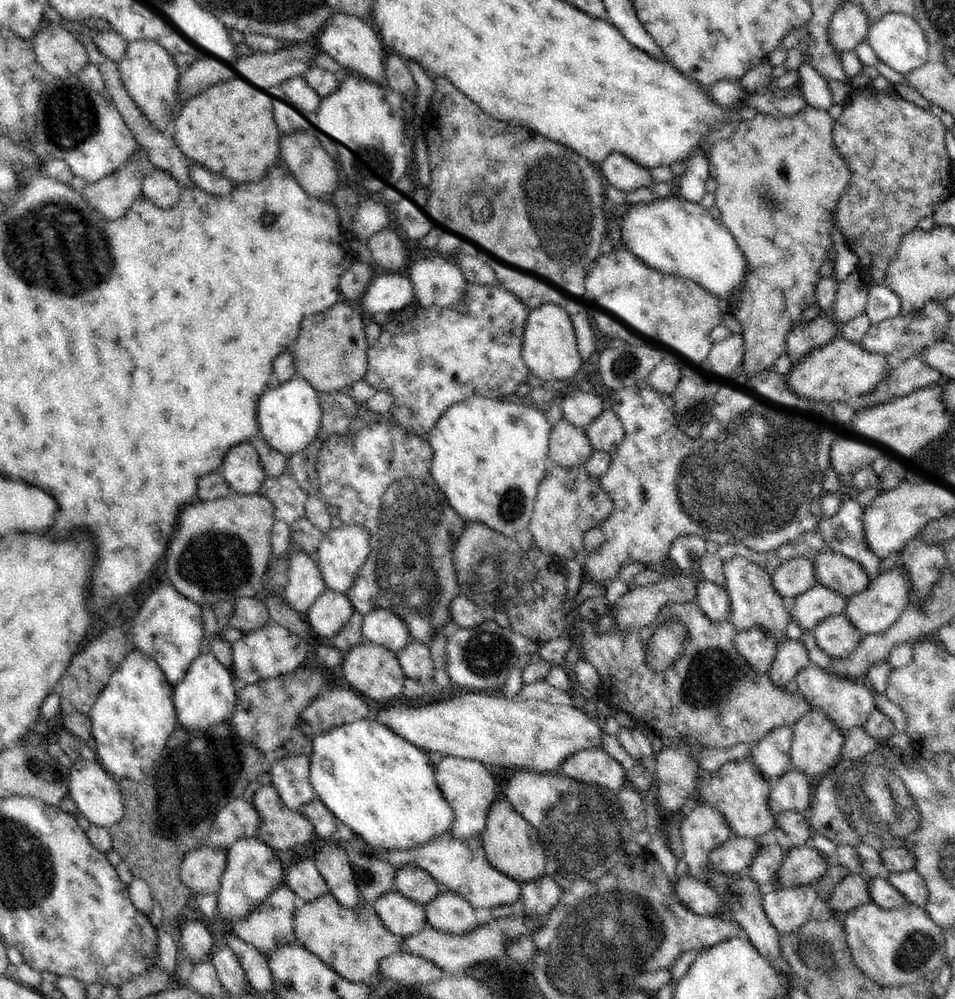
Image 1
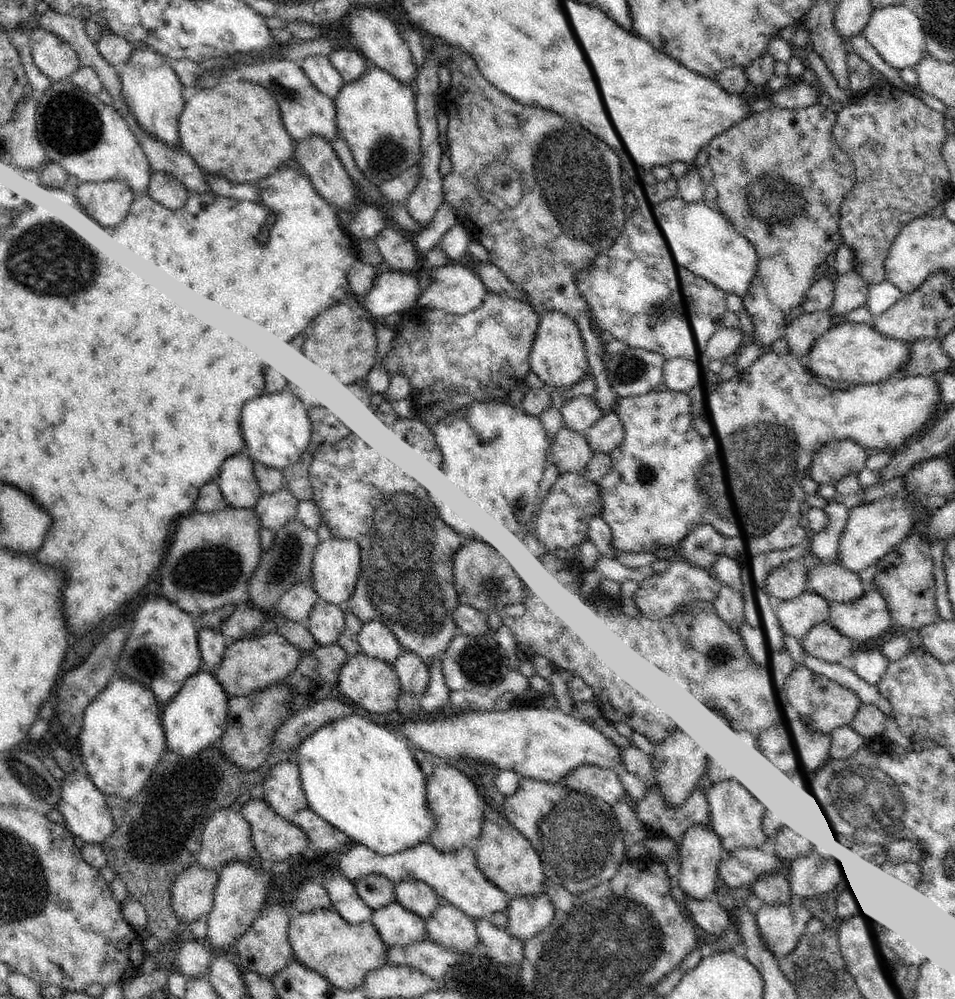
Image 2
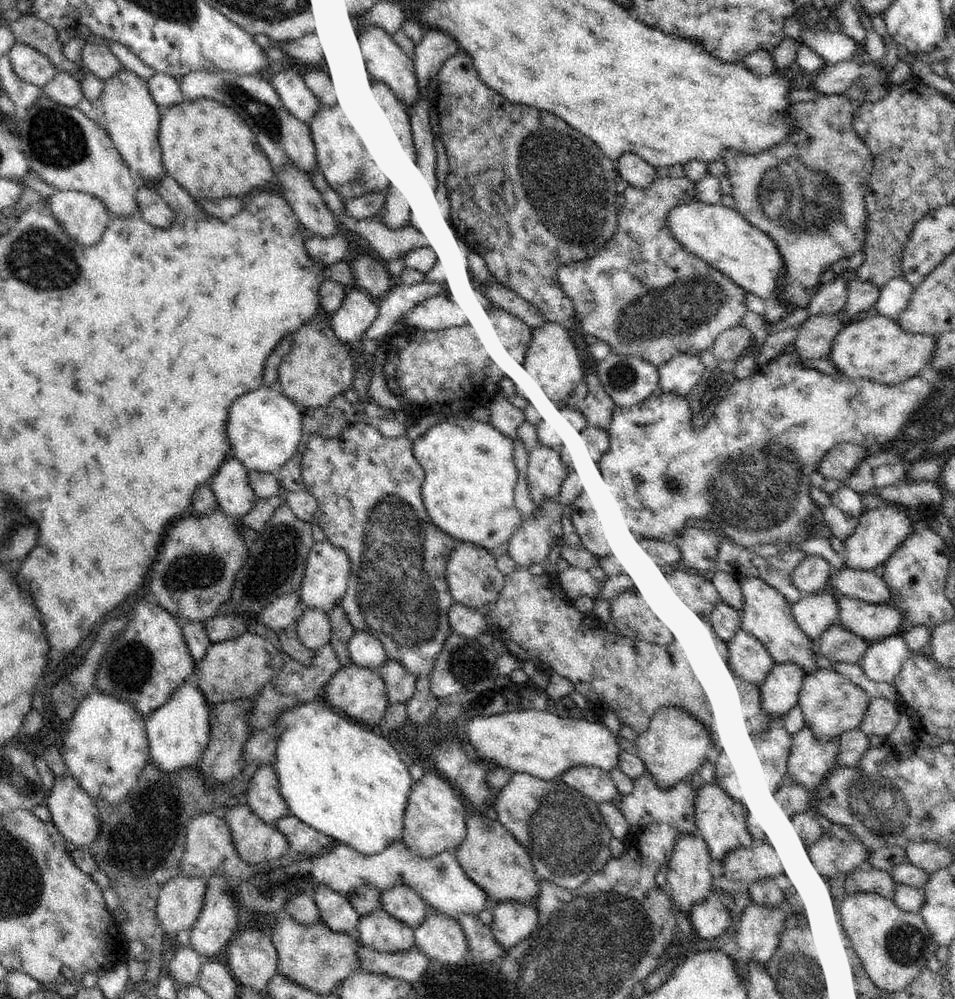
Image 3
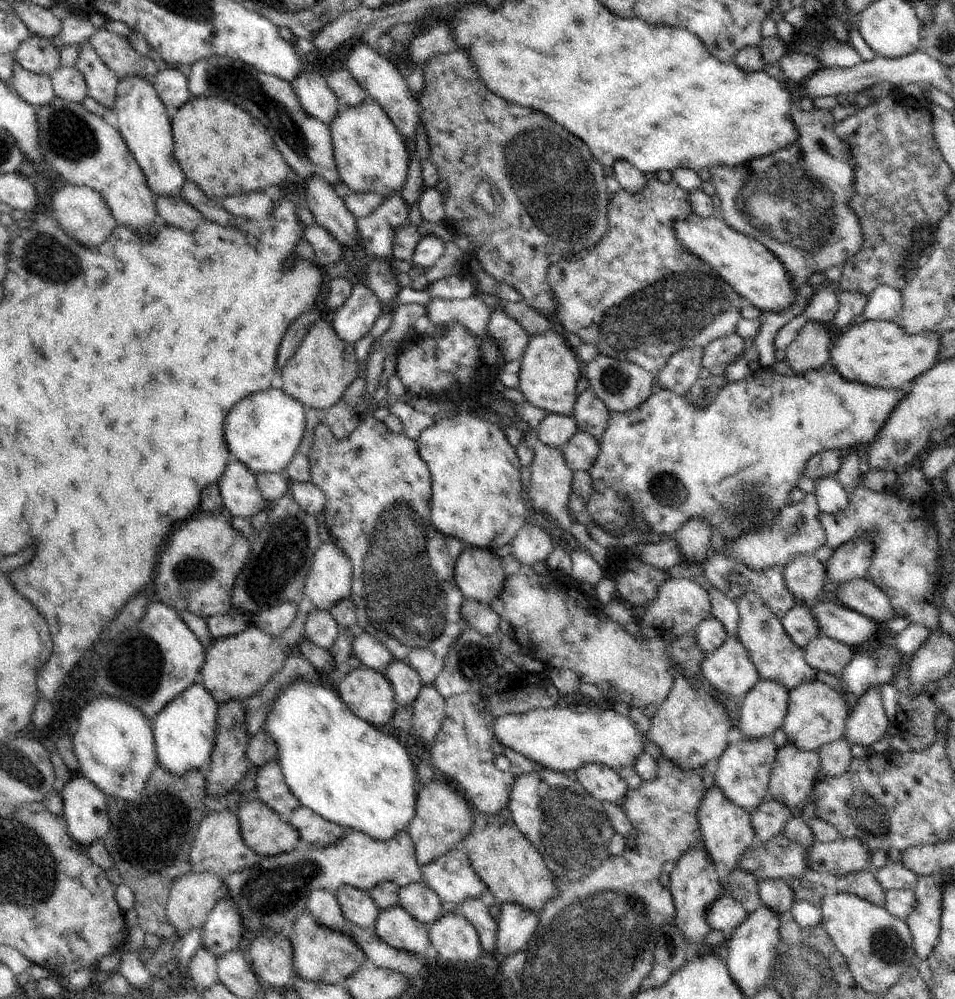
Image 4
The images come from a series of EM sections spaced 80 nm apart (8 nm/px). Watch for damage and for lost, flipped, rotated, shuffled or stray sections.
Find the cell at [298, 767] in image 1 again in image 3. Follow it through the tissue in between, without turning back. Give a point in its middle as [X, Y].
[264, 795]

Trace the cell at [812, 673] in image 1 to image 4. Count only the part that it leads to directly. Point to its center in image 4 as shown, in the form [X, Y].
[817, 714]

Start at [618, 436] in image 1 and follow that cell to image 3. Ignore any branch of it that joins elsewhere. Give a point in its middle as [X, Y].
[594, 443]

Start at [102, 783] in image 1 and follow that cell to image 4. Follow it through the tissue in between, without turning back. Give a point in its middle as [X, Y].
[86, 811]

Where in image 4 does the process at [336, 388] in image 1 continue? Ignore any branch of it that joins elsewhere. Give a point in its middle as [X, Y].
[324, 367]

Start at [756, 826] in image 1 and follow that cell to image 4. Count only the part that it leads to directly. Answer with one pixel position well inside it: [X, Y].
[727, 831]

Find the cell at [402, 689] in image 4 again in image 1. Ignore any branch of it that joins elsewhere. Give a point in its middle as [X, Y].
[417, 660]

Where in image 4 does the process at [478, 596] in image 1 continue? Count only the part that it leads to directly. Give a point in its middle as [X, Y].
[478, 572]

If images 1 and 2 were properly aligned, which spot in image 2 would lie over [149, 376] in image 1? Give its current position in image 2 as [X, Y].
[145, 384]

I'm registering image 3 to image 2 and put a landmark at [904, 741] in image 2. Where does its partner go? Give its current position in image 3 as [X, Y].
[917, 742]

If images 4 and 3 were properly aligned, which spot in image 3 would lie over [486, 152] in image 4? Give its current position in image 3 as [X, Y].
[495, 148]

